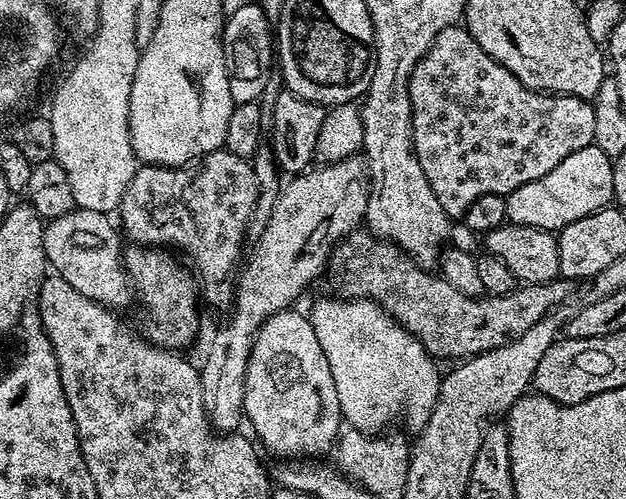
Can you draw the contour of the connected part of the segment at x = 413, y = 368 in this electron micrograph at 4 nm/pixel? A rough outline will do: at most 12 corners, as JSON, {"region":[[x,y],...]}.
{"region":[[376,301],[314,302],[341,418],[426,427],[432,354]]}

